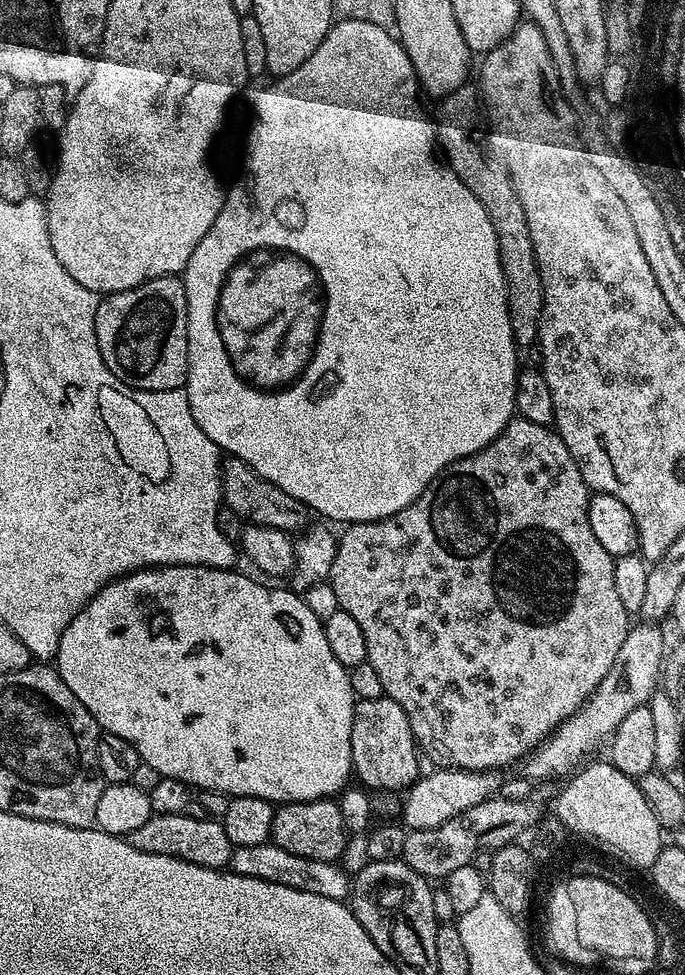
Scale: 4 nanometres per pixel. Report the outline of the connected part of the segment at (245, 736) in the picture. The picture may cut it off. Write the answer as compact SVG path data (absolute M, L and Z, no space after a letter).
M179 564L173 568L142 568L138 572L129 572L128 575L113 580L97 596L93 596L88 601L87 606L72 619L70 626L66 626L54 657L54 667L60 673L60 677L66 682L66 686L70 686L74 698L78 698L78 702L82 702L82 706L86 706L88 713L96 720L104 732L114 734L118 738L126 738L126 742L130 742L130 746L134 746L134 750L138 750L143 763L154 766L154 770L158 770L161 776L178 778L182 783L191 786L193 789L209 788L210 790L218 790L219 792L226 793L229 798L234 796L257 796L263 800L271 800L273 805L279 806L281 804L293 804L294 802L335 797L337 794L344 792L346 785L349 783L347 781L348 776L350 780L350 777L353 775L350 730L352 729L356 700L353 697L352 687L350 686L349 669L344 668L342 662L338 662L338 658L334 658L334 654L330 651L330 646L326 642L326 630L324 629L323 619L319 615L316 617L315 610L302 597L295 596L294 593L287 592L284 588L267 588L266 585L259 584L258 581L251 580L248 576L243 576L240 570L208 568L204 564L202 566Z

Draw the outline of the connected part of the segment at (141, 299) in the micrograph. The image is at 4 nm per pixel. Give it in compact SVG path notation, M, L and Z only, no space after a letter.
M179 275L159 276L153 280L148 280L145 284L139 284L137 288L122 290L121 292L109 292L100 300L98 310L94 314L94 334L98 338L98 350L102 354L102 362L122 382L126 382L132 388L146 390L147 392L165 392L175 388L183 389L188 383L188 373L190 371L190 345L186 342L186 322L190 319L188 307L186 306L186 290L184 281Z

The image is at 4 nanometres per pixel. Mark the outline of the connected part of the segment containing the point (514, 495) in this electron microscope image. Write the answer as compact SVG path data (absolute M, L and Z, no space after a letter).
M513 418L502 430L502 434L498 438L494 438L494 442L490 442L482 450L478 450L466 458L454 461L449 468L439 472L426 486L424 493L414 502L410 502L410 506L398 510L398 514L390 514L381 520L348 524L345 527L345 532L339 533L336 541L336 553L334 554L334 566L330 566L330 574L327 578L327 583L332 584L332 596L340 603L337 604L339 611L350 614L350 618L354 618L354 622L358 622L358 626L362 626L362 634L366 637L367 664L374 666L374 671L382 678L385 696L389 696L391 700L398 702L398 706L402 706L402 710L410 722L410 730L416 735L419 751L427 759L429 756L434 762L433 765L440 768L465 768L467 772L491 772L501 770L500 768L514 763L515 760L517 762L523 761L525 757L539 748L541 740L547 740L549 735L555 732L556 727L561 722L567 720L569 716L573 716L584 707L589 696L602 682L602 678L606 678L610 666L614 666L614 658L618 658L618 650L622 650L622 642L626 638L630 627L630 613L626 610L626 606L622 606L622 602L618 599L618 589L614 586L616 560L602 547L602 542L598 542L598 538L594 538L594 530L590 530L589 499L589 486L582 478L570 450L566 450L566 442L562 442L560 433L547 424L530 422L523 418Z

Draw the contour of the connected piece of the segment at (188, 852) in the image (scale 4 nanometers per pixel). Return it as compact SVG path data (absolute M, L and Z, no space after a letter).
M182 812L178 814L154 814L143 826L138 826L138 830L134 830L126 839L134 846L134 850L142 850L146 854L162 854L197 864L203 868L221 870L228 868L234 847L230 838L226 838L226 830L219 819L199 820L185 816Z

